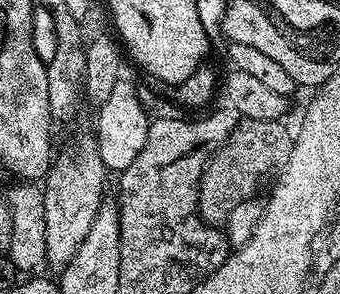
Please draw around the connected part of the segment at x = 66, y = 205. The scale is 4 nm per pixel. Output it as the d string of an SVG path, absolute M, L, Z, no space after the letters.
M92 132L83 134L70 149L65 149L62 153L60 150L59 155L54 156L49 166L49 172L43 178L41 193L43 195L44 222L46 223L46 266L51 267L55 273L60 273L69 265L75 251L78 250L79 243L91 229L91 223L94 222L95 215L103 204L101 191L105 187L105 176L107 176L107 170L103 159L99 159L97 139Z

